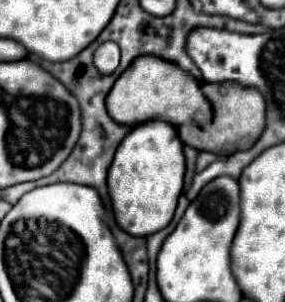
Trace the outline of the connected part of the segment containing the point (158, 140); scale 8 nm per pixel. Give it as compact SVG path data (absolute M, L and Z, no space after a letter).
M165 118L147 120L147 124L135 126L121 140L107 178L117 224L127 228L131 236L149 236L163 230L177 208L177 198L183 190L183 176L185 154L177 128Z

